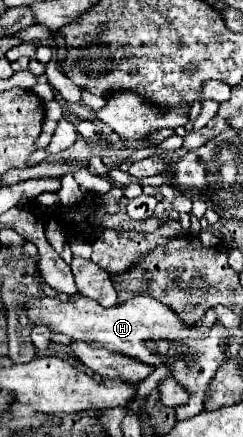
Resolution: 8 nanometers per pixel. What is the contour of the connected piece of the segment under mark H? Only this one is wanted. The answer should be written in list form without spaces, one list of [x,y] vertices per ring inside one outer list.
[[[39,296],[31,298],[25,304],[25,310],[31,324],[47,326],[51,332],[61,332],[73,340],[83,340],[91,346],[137,358],[149,366],[169,364],[173,376],[189,390],[187,406],[191,406],[191,416],[193,406],[197,412],[201,410],[199,406],[203,402],[207,384],[225,358],[227,336],[219,324],[215,324],[209,334],[197,334],[195,328],[183,326],[179,316],[171,308],[149,296],[135,296],[133,300],[113,308],[103,308],[97,300],[91,300],[87,296],[81,296],[77,302],[61,302],[57,298]]]

